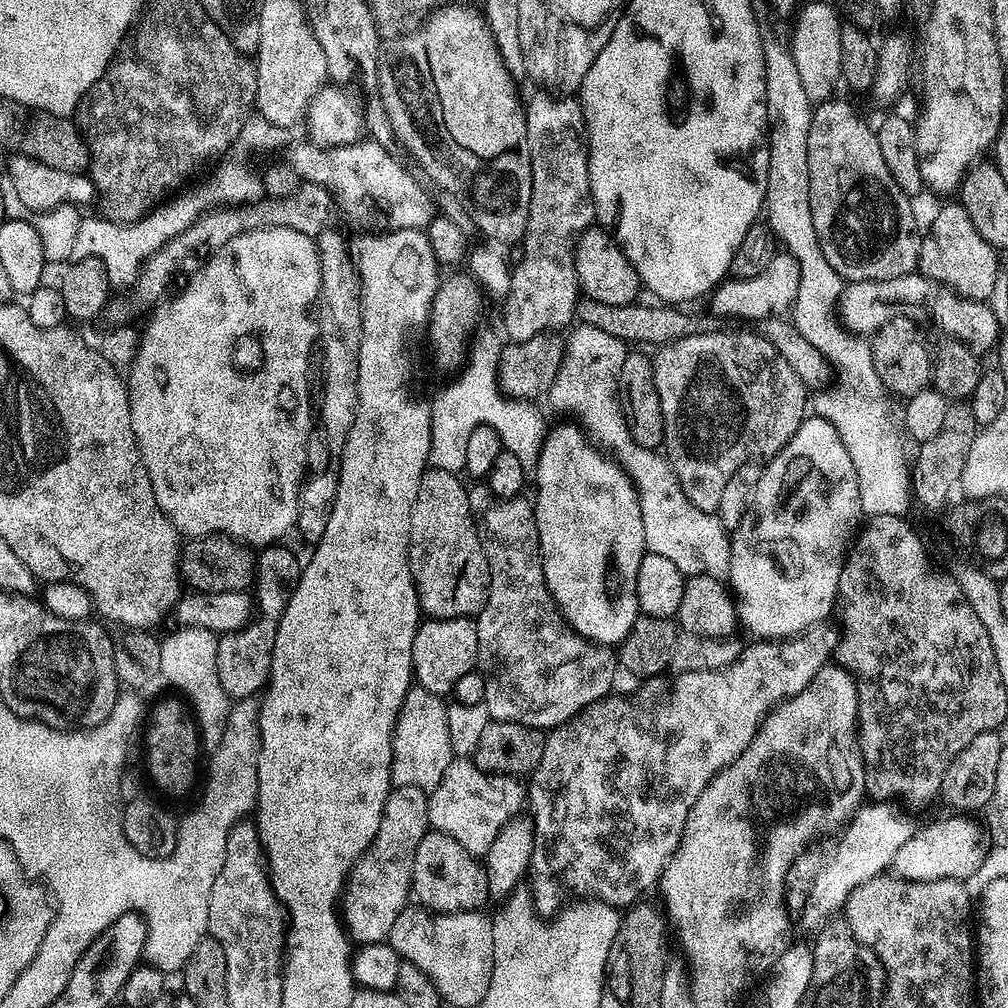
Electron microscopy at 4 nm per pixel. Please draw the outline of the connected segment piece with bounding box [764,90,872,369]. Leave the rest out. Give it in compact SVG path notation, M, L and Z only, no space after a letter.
M793 90L788 104L800 112L796 121L775 121L770 132L768 157L770 166L766 174L767 196L764 197L766 222L772 227L783 251L793 257L800 267L798 294L790 309L790 323L797 328L807 342L822 352L829 361L840 368L857 364L867 369L872 362L872 350L863 339L857 338L842 323L838 315L838 301L846 284L840 275L826 262L814 230L810 214L810 166L808 165L808 127L812 121L812 108L806 94Z

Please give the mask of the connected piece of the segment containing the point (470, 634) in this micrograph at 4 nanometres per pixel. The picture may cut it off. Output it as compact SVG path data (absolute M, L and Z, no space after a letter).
M467 616L449 620L425 619L414 634L412 647L412 674L419 687L430 690L435 696L447 697L452 691L452 684L462 678L462 674L477 667L478 630L475 619Z

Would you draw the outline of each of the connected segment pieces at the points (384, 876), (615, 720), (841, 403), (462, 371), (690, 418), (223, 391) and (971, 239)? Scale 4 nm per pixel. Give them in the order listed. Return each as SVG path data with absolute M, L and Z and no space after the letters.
M418 786L393 787L382 810L378 834L348 875L342 897L342 919L357 945L387 941L405 915L404 903L410 900L412 890L414 850L418 850L418 842L430 830L428 798L429 793Z
M828 622L815 624L813 628L807 628L798 636L757 639L752 642L756 644L750 645L749 648L748 645L741 647L738 657L740 664L736 663L736 668L726 666L728 672L723 672L719 668L717 671L720 676L692 676L689 672L679 673L680 684L676 684L676 696L672 696L672 704L668 704L668 720L672 720L672 724L668 724L668 728L664 728L664 732L660 732L660 728L656 728L656 720L660 720L660 712L664 712L664 708L648 708L648 712L644 712L644 708L636 708L636 704L624 704L624 694L609 694L603 700L594 702L591 708L586 708L574 718L567 720L565 724L559 724L558 727L551 729L544 741L540 764L531 772L530 779L526 784L526 808L527 811L532 811L530 813L532 862L526 876L529 881L532 879L530 895L537 916L541 918L555 917L565 907L569 898L591 897L593 900L610 904L617 910L624 910L637 903L643 897L640 895L647 888L655 889L660 883L660 875L663 874L665 866L678 850L688 815L694 802L698 802L702 790L706 790L706 786L712 779L722 769L731 766L740 757L742 750L746 750L746 746L750 746L750 742L760 729L760 723L767 718L769 712L777 704L783 704L787 697L797 696L812 681L814 674L818 674L818 670L822 670L825 664L833 659L836 647L840 644L841 633L836 628L832 629L830 625L831 623Z
M852 384L822 391L817 391L817 396L814 396L814 412L838 430L842 446L846 446L846 454L850 454L850 462L854 462L861 513L868 518L904 516L910 505L910 464L907 459L904 461L903 450L896 448L898 424L892 421L887 402L880 396L867 396Z
M480 332L476 336L476 341L470 344L466 352L466 359L462 367L455 373L456 380L452 380L440 392L440 397L432 404L432 445L430 446L429 461L435 467L449 470L459 469L460 455L468 448L468 439L472 436L472 431L479 424L485 424L488 428L496 431L496 436L501 440L501 445L514 454L526 466L536 463L536 457L540 454L540 447L546 435L546 423L540 417L540 412L536 409L535 403L526 400L513 400L504 395L498 387L498 373L500 371L500 349L502 340L499 340L492 332Z
M725 330L694 334L670 341L657 351L660 352L657 356L651 357L654 386L662 402L663 455L674 470L686 498L703 512L717 511L722 490L739 468L767 461L784 449L806 418L804 407L810 404L805 384L790 368L789 362L766 338L752 332Z
M257 226L234 237L225 248L208 257L199 267L189 278L188 285L169 304L164 302L156 308L158 310L153 314L148 329L143 329L139 337L136 357L126 376L130 422L134 426L136 445L140 448L146 474L150 474L154 498L158 498L158 506L168 515L177 533L188 538L217 534L231 536L245 546L275 545L296 527L296 511L301 483L306 476L304 463L308 460L312 422L314 426L314 400L308 397L308 359L314 353L316 339L312 324L308 321L308 302L316 294L317 279L320 277L317 241L306 234L298 234L298 230L293 228Z
M958 202L945 203L940 208L932 229L923 233L918 268L925 276L952 288L958 295L986 302L1002 271L1002 265L996 256L999 256L997 249L992 248L990 242L986 242L986 238L978 234L978 230L974 230L974 222L970 222L970 214L966 214L964 207Z

